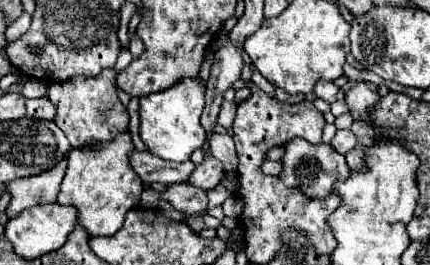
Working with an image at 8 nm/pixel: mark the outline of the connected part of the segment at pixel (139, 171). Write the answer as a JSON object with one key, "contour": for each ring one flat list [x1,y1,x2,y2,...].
{"contour":[[132,151,130,153,130,165,136,171,136,175,142,179,144,185,182,183,188,179,188,175,194,169,192,161,172,163,172,161,164,161,160,157,154,157,146,151]]}

